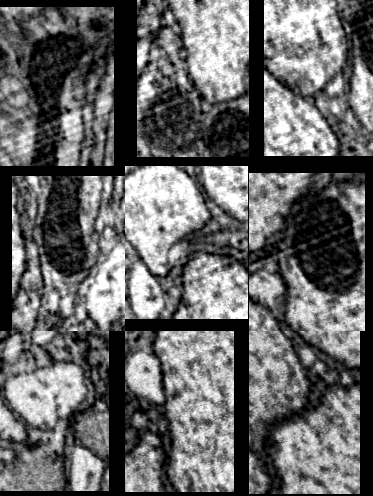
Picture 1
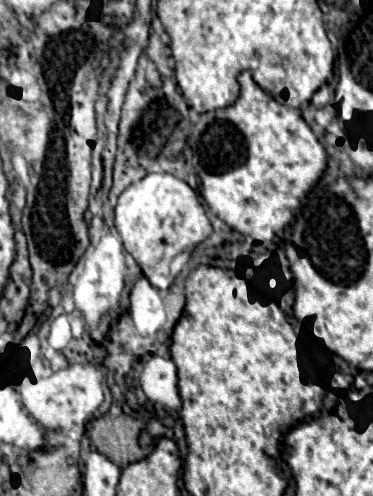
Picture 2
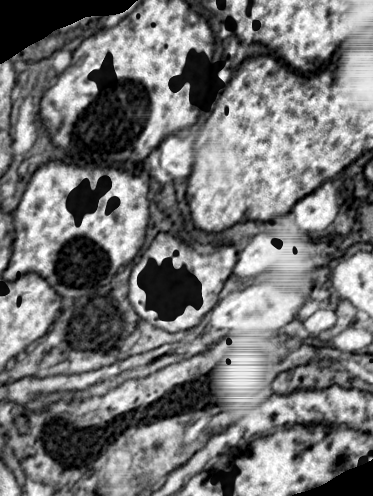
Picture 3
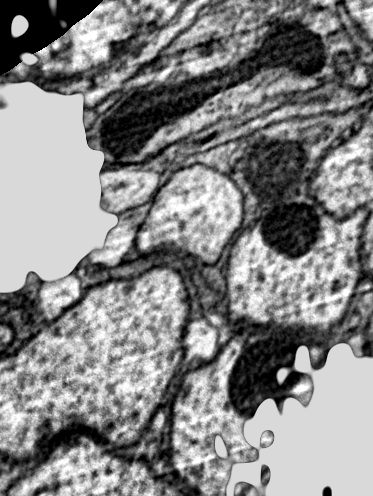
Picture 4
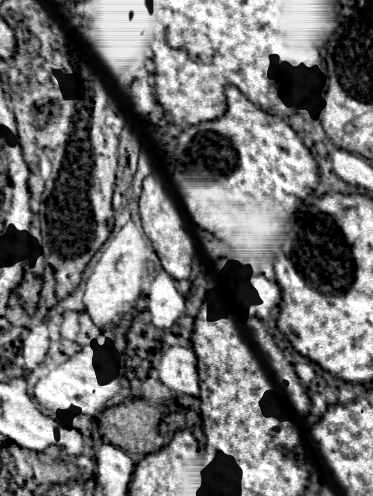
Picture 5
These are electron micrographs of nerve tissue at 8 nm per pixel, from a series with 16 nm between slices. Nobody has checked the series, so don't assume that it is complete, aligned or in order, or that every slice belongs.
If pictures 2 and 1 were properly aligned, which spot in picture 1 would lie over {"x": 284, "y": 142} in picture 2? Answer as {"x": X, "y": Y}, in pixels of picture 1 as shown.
{"x": 299, "y": 132}

